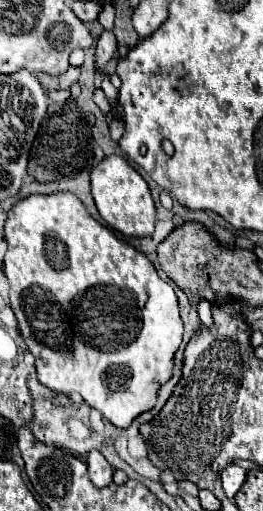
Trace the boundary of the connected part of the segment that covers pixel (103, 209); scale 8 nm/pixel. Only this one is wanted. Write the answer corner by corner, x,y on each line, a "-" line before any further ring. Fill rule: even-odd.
113,154
103,158
93,170
91,170
91,192
97,204
97,210
101,218
109,224
109,228
121,232
123,236
149,236
153,234
157,214
155,204
149,192
147,182
141,178
139,172
135,172
125,158

